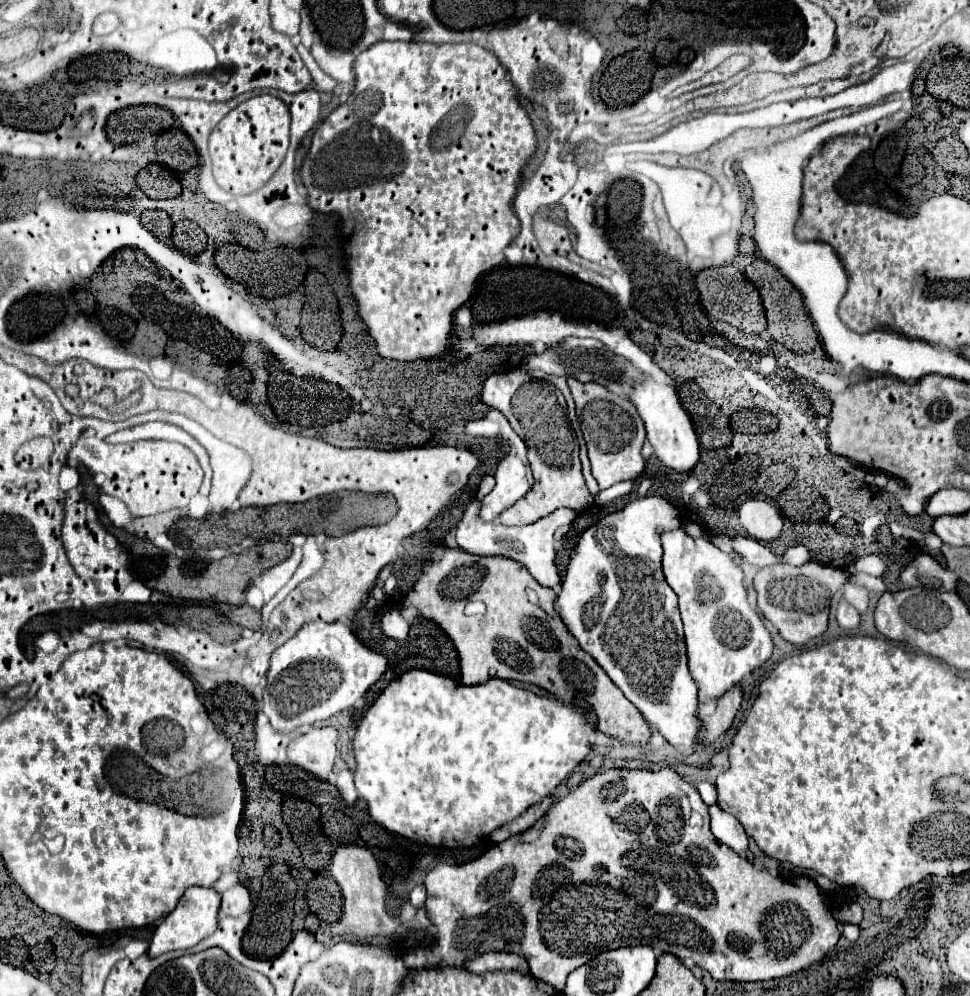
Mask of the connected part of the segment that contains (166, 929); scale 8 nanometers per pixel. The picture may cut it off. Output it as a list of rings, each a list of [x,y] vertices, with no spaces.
[[[191,886],[185,890],[183,898],[179,898],[177,908],[157,926],[155,936],[149,946],[149,956],[157,958],[169,950],[185,950],[187,946],[195,946],[203,938],[211,936],[217,928],[217,912],[219,912],[221,896],[213,888],[203,888],[203,886]]]

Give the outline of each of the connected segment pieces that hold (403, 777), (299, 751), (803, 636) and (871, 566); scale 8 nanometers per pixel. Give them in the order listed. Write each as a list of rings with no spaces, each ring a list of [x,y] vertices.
[[[409,670],[403,676],[395,678],[373,702],[373,706],[365,712],[363,720],[359,722],[359,728],[353,738],[353,754],[357,760],[355,770],[355,786],[359,792],[359,798],[363,798],[369,804],[371,818],[381,824],[385,830],[395,832],[399,836],[411,838],[419,844],[439,846],[439,848],[457,848],[457,846],[473,846],[479,842],[479,836],[489,836],[495,828],[515,820],[519,814],[523,814],[529,806],[541,802],[547,794],[553,794],[555,788],[571,774],[571,770],[591,752],[589,748],[589,736],[597,732],[595,728],[595,716],[591,712],[581,712],[573,704],[565,704],[561,700],[555,700],[553,696],[537,696],[531,690],[515,688],[511,682],[493,678],[479,686],[461,686],[455,684],[447,676],[431,674],[425,670]]]
[[[331,726],[311,728],[307,734],[295,738],[289,744],[289,760],[291,764],[315,774],[325,776],[333,770],[335,762],[335,748],[337,730]]]
[[[817,562],[803,566],[769,566],[755,576],[757,604],[763,616],[779,630],[779,634],[791,644],[805,644],[827,630],[829,602],[843,584],[843,572]]]
[[[865,556],[861,560],[857,560],[857,570],[865,572],[869,576],[883,576],[885,572],[885,560],[881,556]]]

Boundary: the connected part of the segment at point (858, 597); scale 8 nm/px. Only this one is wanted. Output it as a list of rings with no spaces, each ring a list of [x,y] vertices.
[[[849,574],[847,580],[845,580],[845,584],[843,584],[843,598],[849,604],[853,604],[859,614],[863,614],[867,610],[867,596],[869,596],[869,592],[865,588],[859,588],[853,582],[853,574]]]

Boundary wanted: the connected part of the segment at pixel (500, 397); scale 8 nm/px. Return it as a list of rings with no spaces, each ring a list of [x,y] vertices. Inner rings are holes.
[[[513,368],[511,372],[489,376],[485,380],[481,398],[489,408],[501,410],[509,420],[509,424],[513,426],[513,430],[523,438],[523,442],[527,444],[527,458],[531,462],[531,470],[535,476],[535,484],[527,492],[527,496],[515,502],[515,506],[503,510],[499,522],[507,526],[533,524],[541,516],[547,516],[561,506],[583,510],[593,502],[593,496],[589,494],[581,474],[579,444],[575,432],[569,426],[567,404],[561,390],[557,390],[549,382],[531,378],[523,368]],[[497,378],[507,378],[507,380],[497,380]]]

